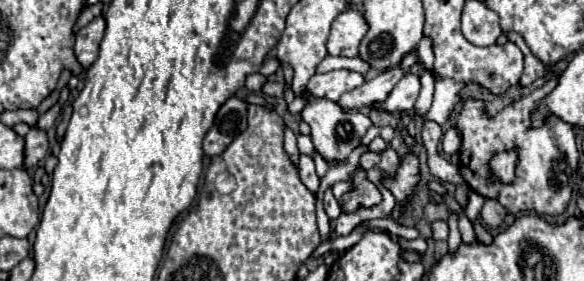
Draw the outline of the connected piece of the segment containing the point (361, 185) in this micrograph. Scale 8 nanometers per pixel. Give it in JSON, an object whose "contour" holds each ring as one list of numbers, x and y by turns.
{"contour":[[356,170,354,172,352,184,354,184,354,188,346,196,342,196,338,200,342,210,354,212,358,206,374,206,374,204,380,202,380,192,370,180,366,180,366,172,364,170]]}

